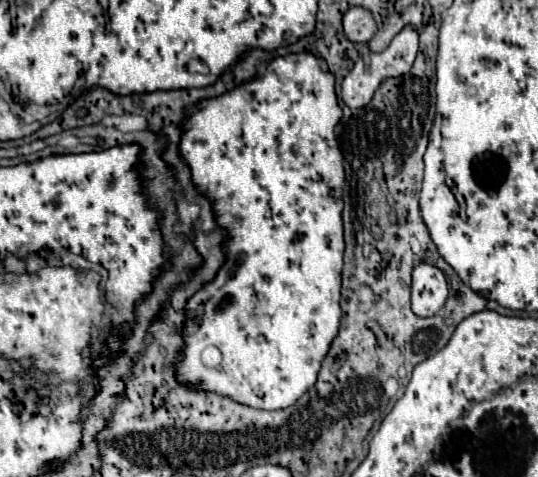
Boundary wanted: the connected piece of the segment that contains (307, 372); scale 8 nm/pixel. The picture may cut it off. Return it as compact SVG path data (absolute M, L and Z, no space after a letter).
M298 53L298 55L288 55L288 57L278 57L274 59L266 73L250 83L244 83L236 89L232 89L230 93L222 95L222 97L216 97L216 99L206 99L202 103L198 103L196 107L196 113L192 113L188 117L188 121L184 123L184 135L182 135L182 141L180 141L180 153L182 157L188 161L190 169L192 169L192 181L196 183L198 191L206 193L212 201L214 201L214 211L216 211L216 221L220 227L228 229L230 231L230 241L224 243L224 253L228 255L228 265L224 265L218 273L218 277L208 283L202 291L198 291L186 305L186 327L184 327L184 363L176 363L176 379L184 379L184 383L196 383L198 387L208 387L208 391L216 391L220 395L232 395L232 399L236 399L238 403L244 403L244 405L250 405L254 409L286 409L290 405L294 405L314 383L316 383L316 377L318 377L318 371L320 371L320 365L322 365L322 359L324 355L328 353L328 347L332 343L332 339L336 337L338 333L338 325L340 325L340 273L342 273L342 253L344 253L344 237L342 237L342 187L344 187L344 161L342 161L342 155L340 155L340 149L338 149L338 143L336 143L336 137L334 137L334 127L336 123L340 121L340 107L338 107L338 99L336 99L336 91L334 91L334 79L332 75L328 75L328 71L324 71L320 59L316 59L314 55L308 55L308 53Z

